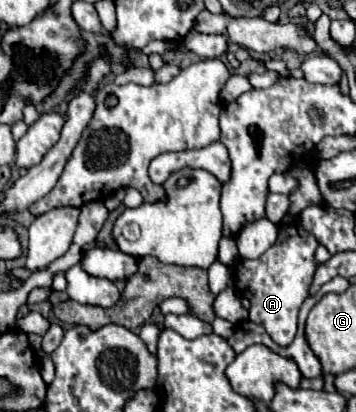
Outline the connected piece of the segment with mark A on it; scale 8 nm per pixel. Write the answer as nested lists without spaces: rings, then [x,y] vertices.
[[[298,222],[280,224],[278,240],[272,248],[268,248],[256,260],[238,260],[234,286],[240,296],[250,300],[250,320],[264,326],[274,342],[286,346],[292,342],[296,334],[298,310],[308,296],[308,288],[312,284],[314,272],[318,268],[314,260],[314,252],[318,248],[318,240],[306,232]]]

